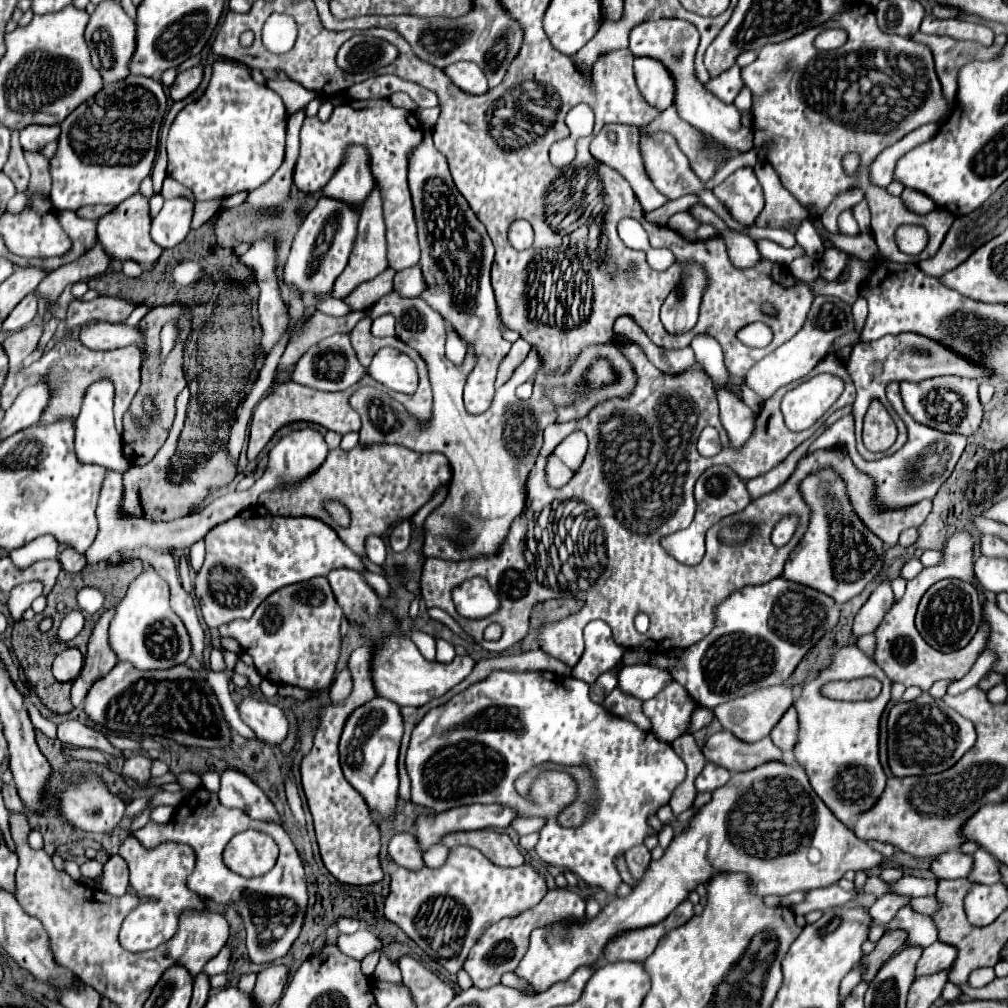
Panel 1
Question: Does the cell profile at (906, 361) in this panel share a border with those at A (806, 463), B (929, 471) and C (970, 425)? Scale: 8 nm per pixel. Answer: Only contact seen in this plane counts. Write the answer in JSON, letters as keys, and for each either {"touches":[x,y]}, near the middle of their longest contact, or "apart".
{"A":{"touches":[852,381]},"B":{"touches":[899,418]},"C":{"touches":[940,375]}}

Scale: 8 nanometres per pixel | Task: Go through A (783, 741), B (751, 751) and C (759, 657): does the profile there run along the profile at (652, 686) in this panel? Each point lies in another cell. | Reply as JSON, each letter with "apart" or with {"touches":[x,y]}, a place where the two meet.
{"A":"apart","B":"apart","C":{"touches":[662,669]}}

